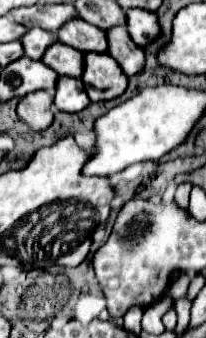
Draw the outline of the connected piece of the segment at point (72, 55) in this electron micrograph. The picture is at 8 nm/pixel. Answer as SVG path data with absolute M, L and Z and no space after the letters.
M53 42L45 48L45 54L41 58L43 64L47 64L51 70L55 70L59 76L81 76L81 62L83 54L67 44Z

